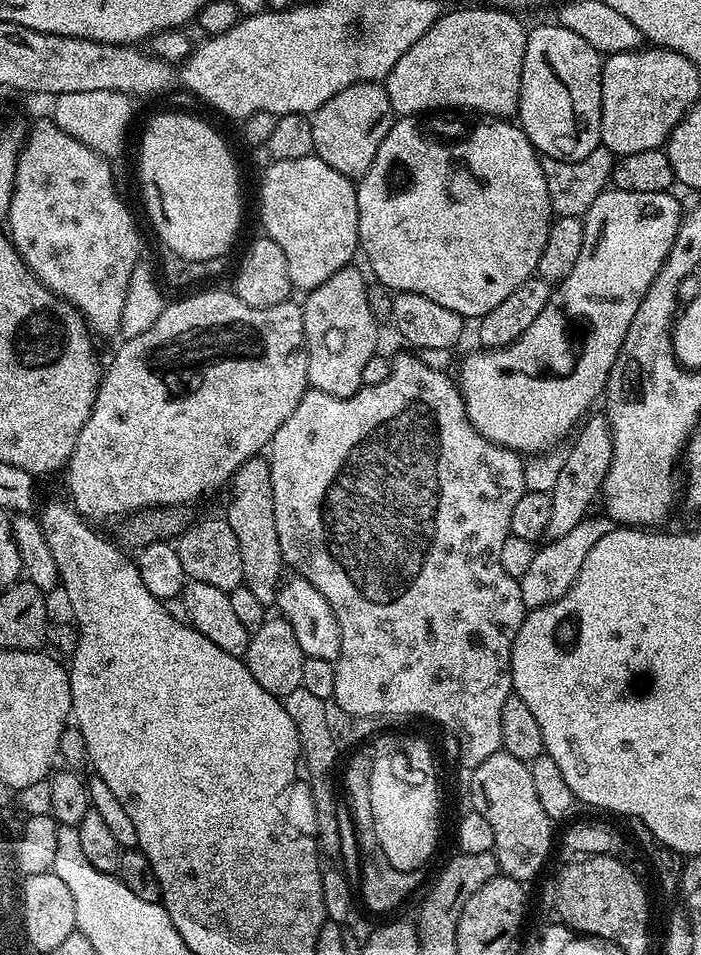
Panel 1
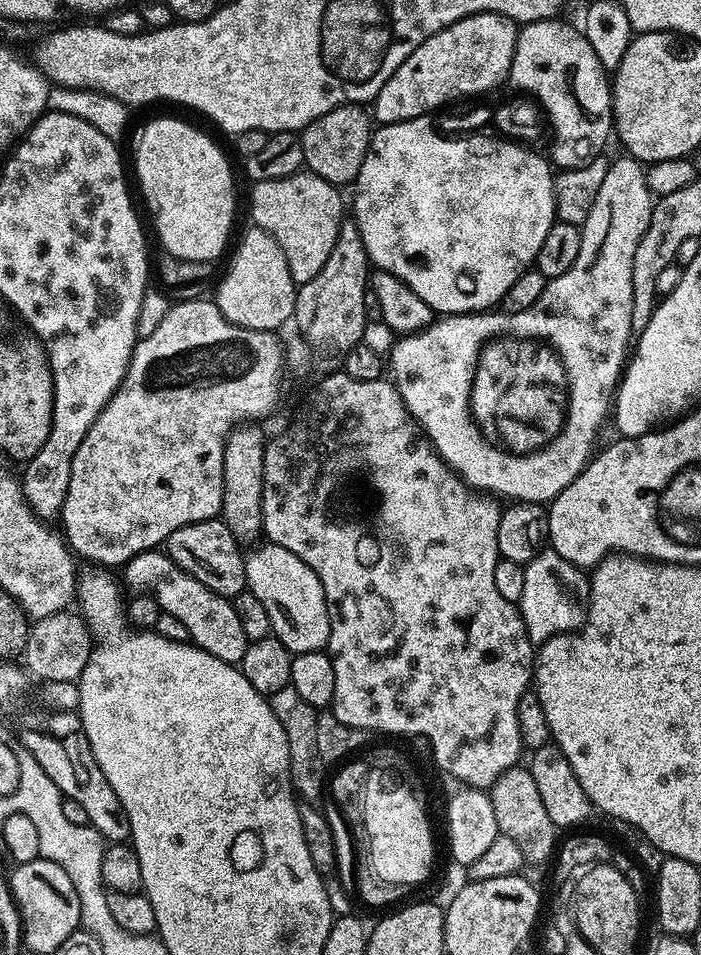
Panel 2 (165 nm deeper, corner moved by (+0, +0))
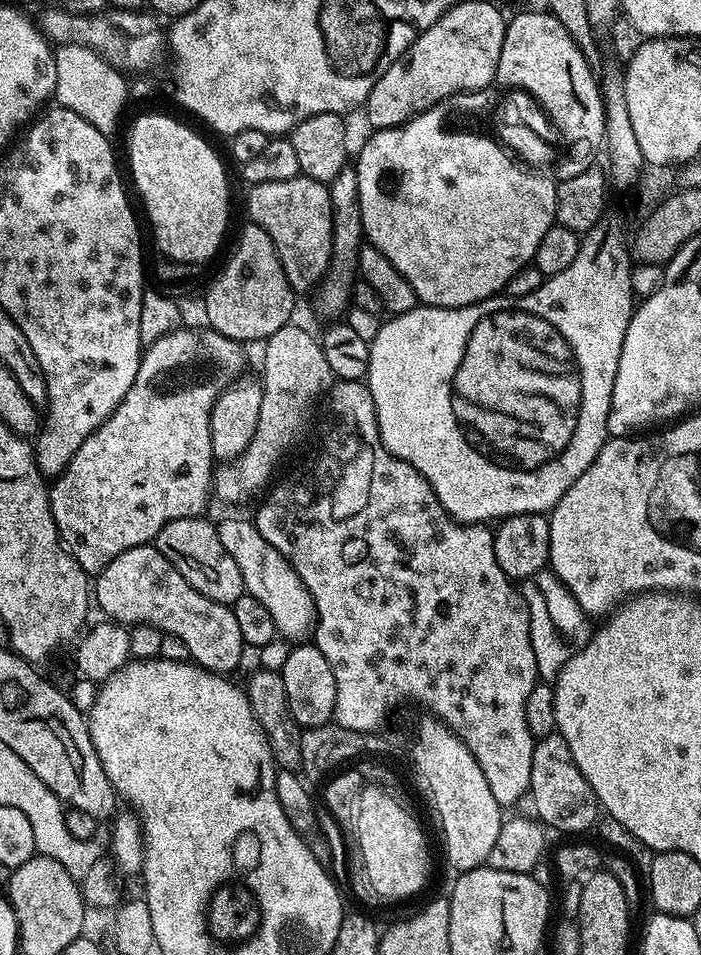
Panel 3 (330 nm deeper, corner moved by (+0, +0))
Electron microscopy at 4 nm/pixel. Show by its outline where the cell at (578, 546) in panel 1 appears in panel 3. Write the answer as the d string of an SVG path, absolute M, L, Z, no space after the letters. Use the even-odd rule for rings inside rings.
M551 570L542 571L532 579L523 581L522 591L526 606L530 610L530 642L534 646L537 677L544 682L555 681L566 662L570 662L574 654L578 654L588 645L589 621L576 599Z

